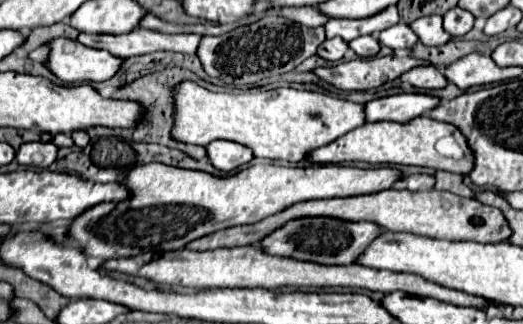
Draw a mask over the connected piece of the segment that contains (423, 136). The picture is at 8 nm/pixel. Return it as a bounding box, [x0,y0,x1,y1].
[309,117,475,175]

